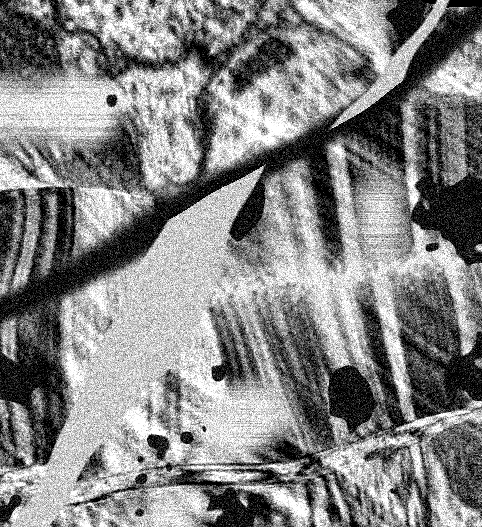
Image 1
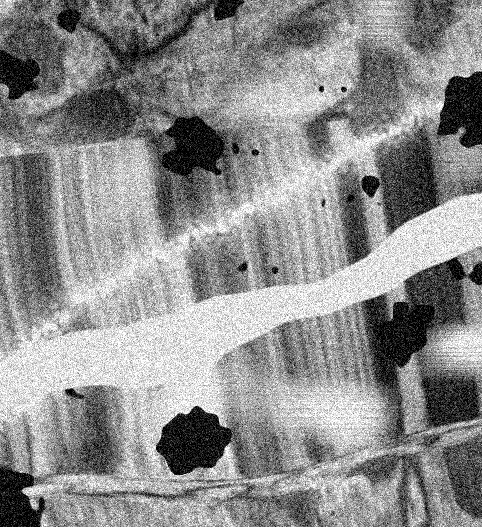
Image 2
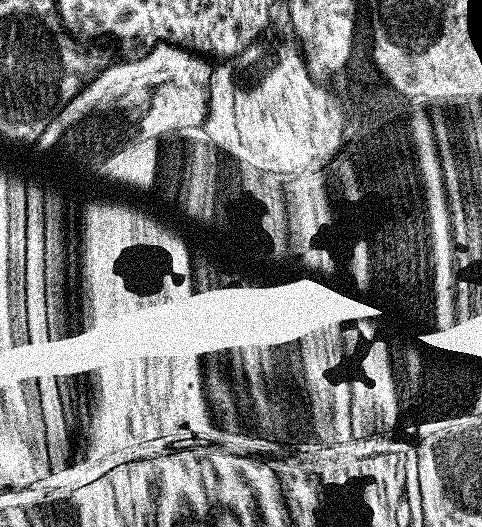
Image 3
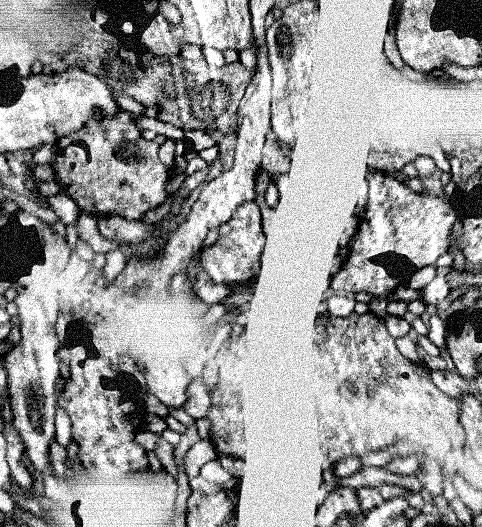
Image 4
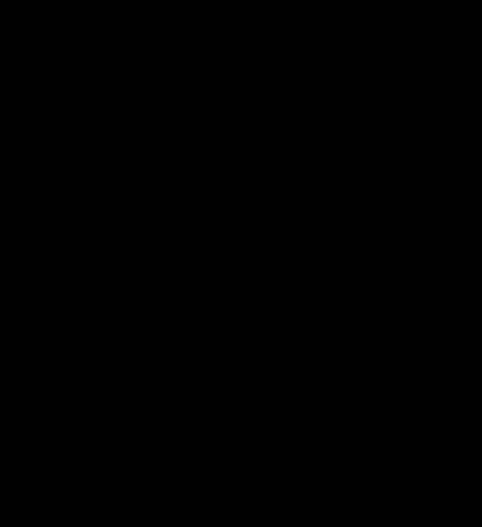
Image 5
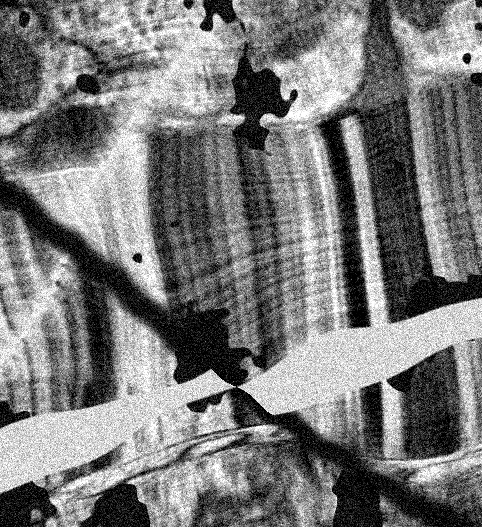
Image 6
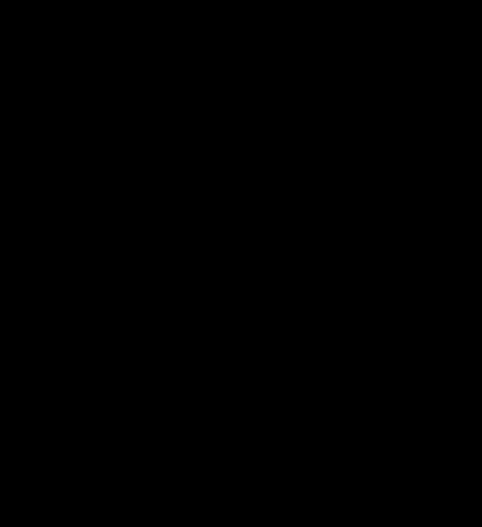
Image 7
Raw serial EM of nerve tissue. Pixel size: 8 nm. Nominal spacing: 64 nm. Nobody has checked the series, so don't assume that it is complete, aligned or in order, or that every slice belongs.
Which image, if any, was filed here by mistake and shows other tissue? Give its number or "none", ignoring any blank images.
4

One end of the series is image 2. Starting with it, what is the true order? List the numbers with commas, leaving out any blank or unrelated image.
2, 6, 1, 3

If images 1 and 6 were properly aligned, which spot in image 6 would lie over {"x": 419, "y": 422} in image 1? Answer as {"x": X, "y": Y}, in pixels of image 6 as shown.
{"x": 402, "y": 463}

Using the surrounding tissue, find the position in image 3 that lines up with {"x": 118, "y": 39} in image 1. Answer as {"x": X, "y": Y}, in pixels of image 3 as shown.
{"x": 149, "y": 25}

